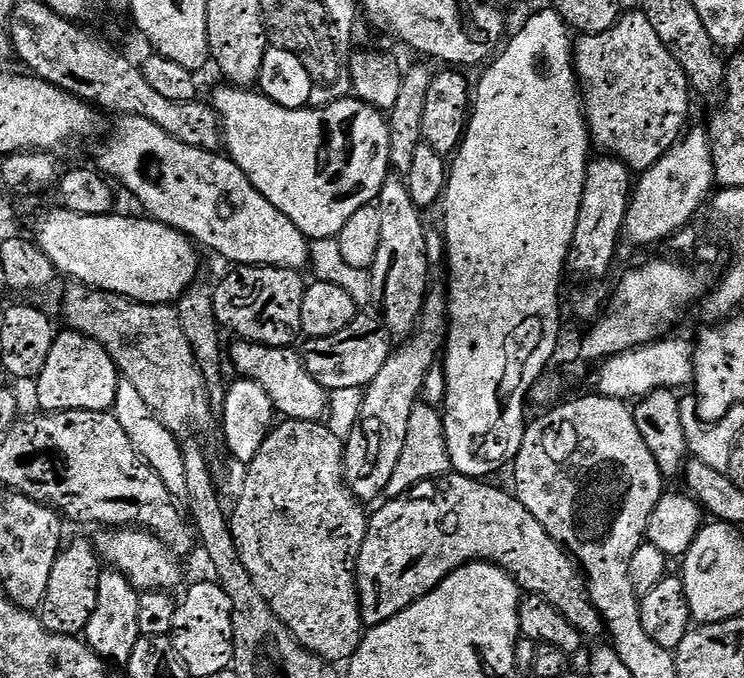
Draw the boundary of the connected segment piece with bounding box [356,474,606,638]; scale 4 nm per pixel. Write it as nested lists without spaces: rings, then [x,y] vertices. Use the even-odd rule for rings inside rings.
[[[448,475],[424,478],[417,488],[410,489],[405,496],[397,500],[385,499],[379,505],[381,508],[371,513],[366,538],[356,563],[356,589],[360,595],[360,613],[365,625],[385,624],[430,594],[430,590],[439,586],[454,570],[466,564],[483,562],[507,572],[516,581],[521,593],[546,598],[546,602],[557,608],[562,618],[579,630],[581,636],[603,637],[606,632],[604,617],[588,600],[585,581],[572,557],[561,544],[550,538],[550,534],[546,534],[546,526],[542,526],[542,522],[538,522],[538,518],[534,518],[534,514],[530,514],[530,510],[526,510],[526,506],[522,506],[520,499],[511,491],[491,488],[488,485],[491,483],[474,476]]]

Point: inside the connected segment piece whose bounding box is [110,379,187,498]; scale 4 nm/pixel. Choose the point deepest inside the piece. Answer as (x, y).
(157, 446)

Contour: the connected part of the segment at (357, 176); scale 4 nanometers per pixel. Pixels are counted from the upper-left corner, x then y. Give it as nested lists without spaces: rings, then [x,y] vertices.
[[[223,86],[210,97],[220,118],[222,144],[229,160],[250,178],[254,190],[266,202],[278,206],[309,241],[330,240],[339,236],[342,226],[362,206],[379,197],[390,175],[390,130],[385,113],[357,98],[335,100],[325,108],[283,108],[259,91]]]

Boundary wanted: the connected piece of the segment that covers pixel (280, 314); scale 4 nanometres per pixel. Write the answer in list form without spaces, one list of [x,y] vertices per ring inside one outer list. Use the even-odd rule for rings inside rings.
[[[236,266],[231,269],[232,273],[221,282],[220,285],[215,285],[213,291],[214,310],[217,312],[219,323],[225,329],[229,328],[230,331],[236,332],[235,334],[239,339],[251,340],[253,344],[265,344],[268,348],[286,348],[295,345],[297,342],[296,336],[301,335],[300,327],[302,326],[302,298],[304,297],[304,290],[306,287],[306,280],[300,277],[301,273],[294,268],[265,268],[263,266]]]

